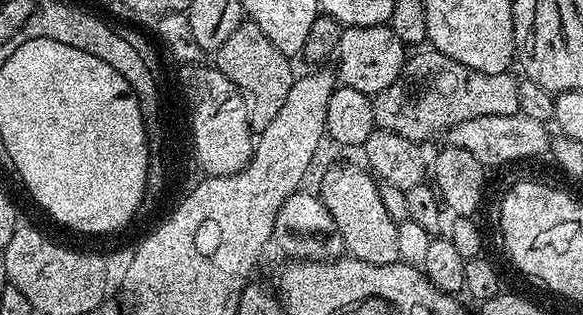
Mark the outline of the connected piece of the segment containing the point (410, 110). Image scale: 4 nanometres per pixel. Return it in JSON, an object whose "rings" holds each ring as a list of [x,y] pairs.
{"rings":[[[428,46],[405,59],[402,70],[386,90],[382,90],[377,96],[372,97],[372,109],[374,110],[374,122],[377,128],[385,128],[394,134],[402,134],[402,138],[410,138],[417,142],[425,142],[435,132],[447,133],[448,129],[458,126],[458,122],[470,122],[470,118],[479,116],[515,116],[519,113],[518,86],[520,80],[512,77],[511,71],[502,74],[486,74],[474,70],[470,66],[462,66],[462,62],[454,62],[446,54],[437,52],[435,48]]]}

